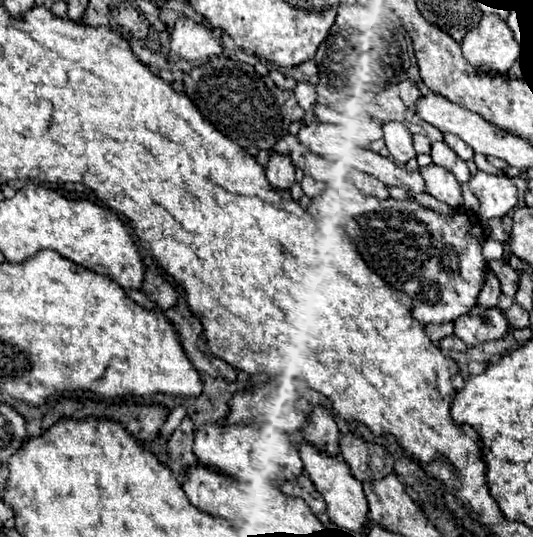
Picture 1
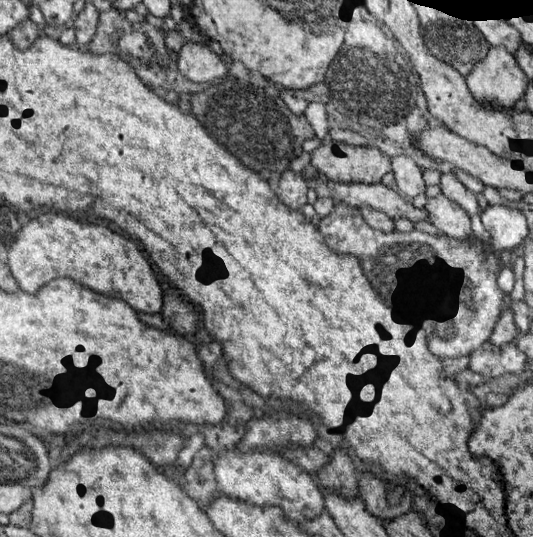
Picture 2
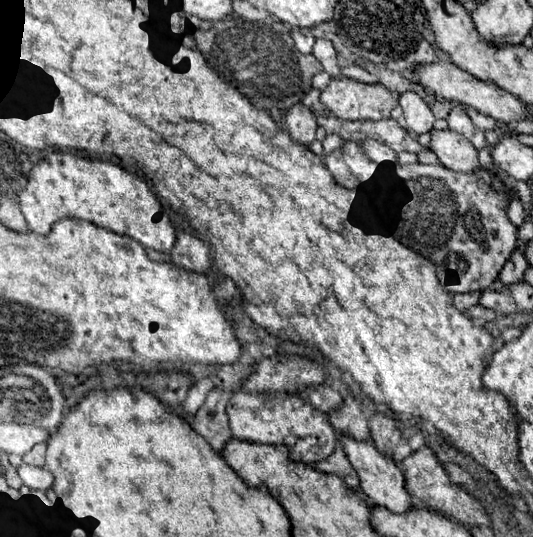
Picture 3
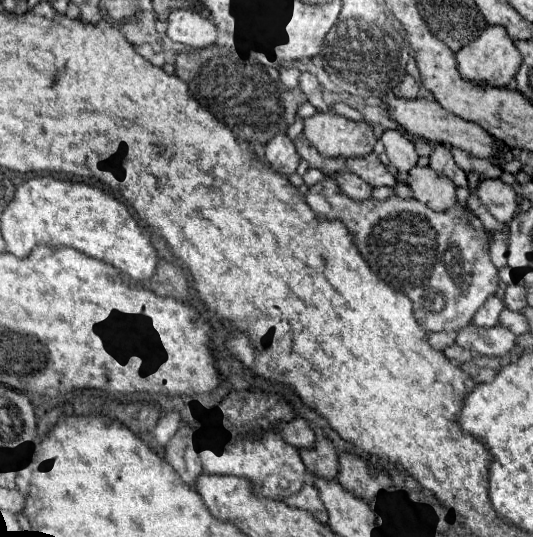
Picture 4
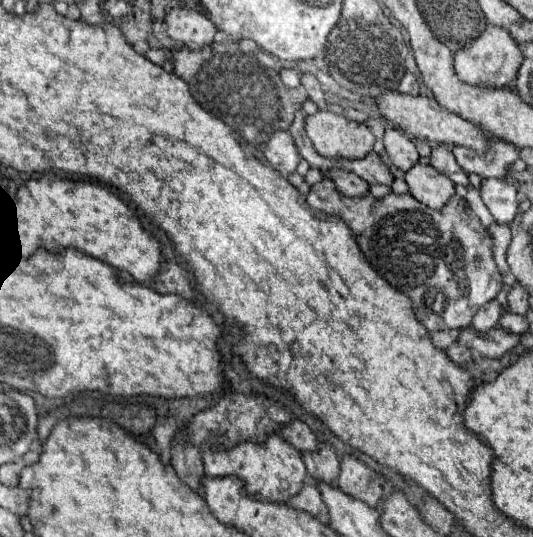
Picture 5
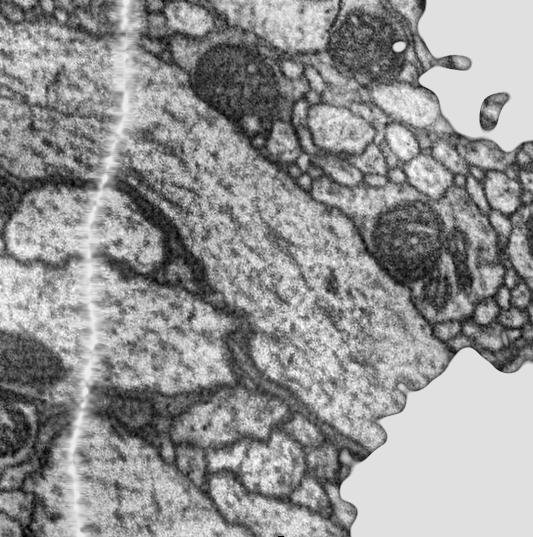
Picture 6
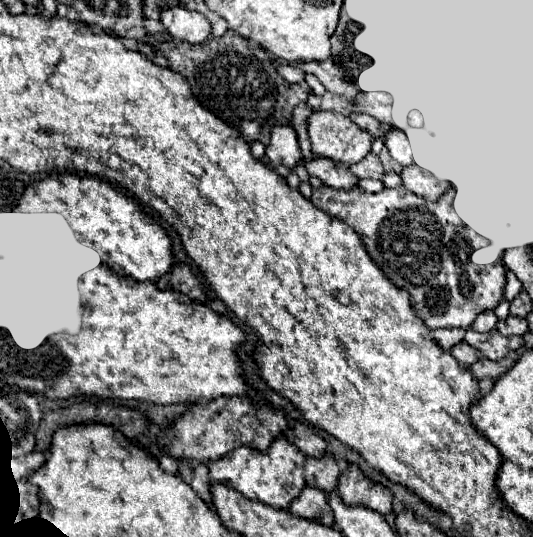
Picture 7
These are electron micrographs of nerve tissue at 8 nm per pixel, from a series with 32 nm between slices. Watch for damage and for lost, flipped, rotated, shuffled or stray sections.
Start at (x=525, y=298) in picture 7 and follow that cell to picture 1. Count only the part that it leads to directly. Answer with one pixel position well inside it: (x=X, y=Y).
(x=507, y=276)

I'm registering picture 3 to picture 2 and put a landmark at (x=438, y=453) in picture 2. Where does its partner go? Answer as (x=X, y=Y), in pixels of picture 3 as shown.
(x=449, y=389)

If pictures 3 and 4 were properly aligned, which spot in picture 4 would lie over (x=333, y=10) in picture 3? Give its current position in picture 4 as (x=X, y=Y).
(x=319, y=44)

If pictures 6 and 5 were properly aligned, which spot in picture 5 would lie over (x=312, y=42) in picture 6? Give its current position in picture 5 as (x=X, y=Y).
(x=312, y=49)

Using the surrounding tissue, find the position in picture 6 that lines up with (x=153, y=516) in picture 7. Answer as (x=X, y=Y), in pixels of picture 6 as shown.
(x=153, y=509)

